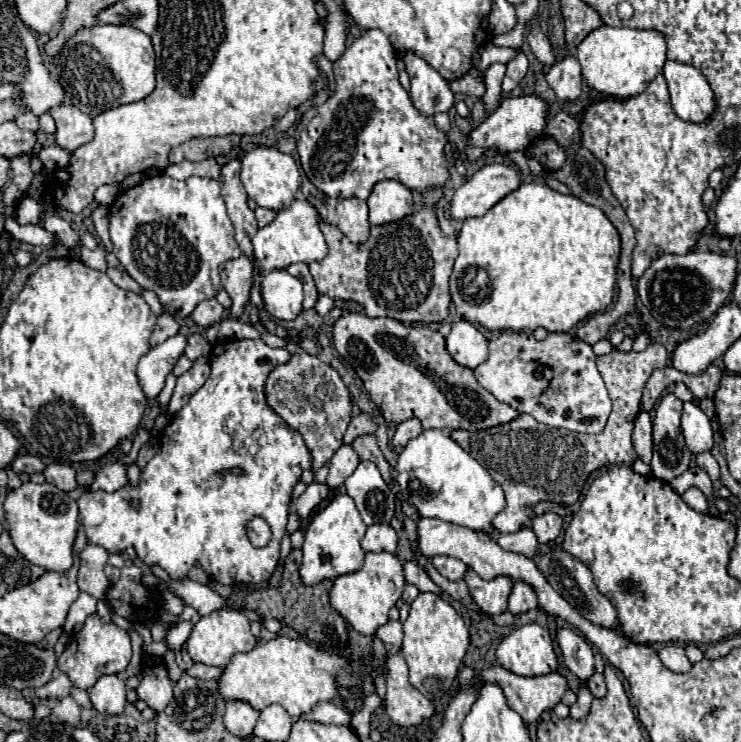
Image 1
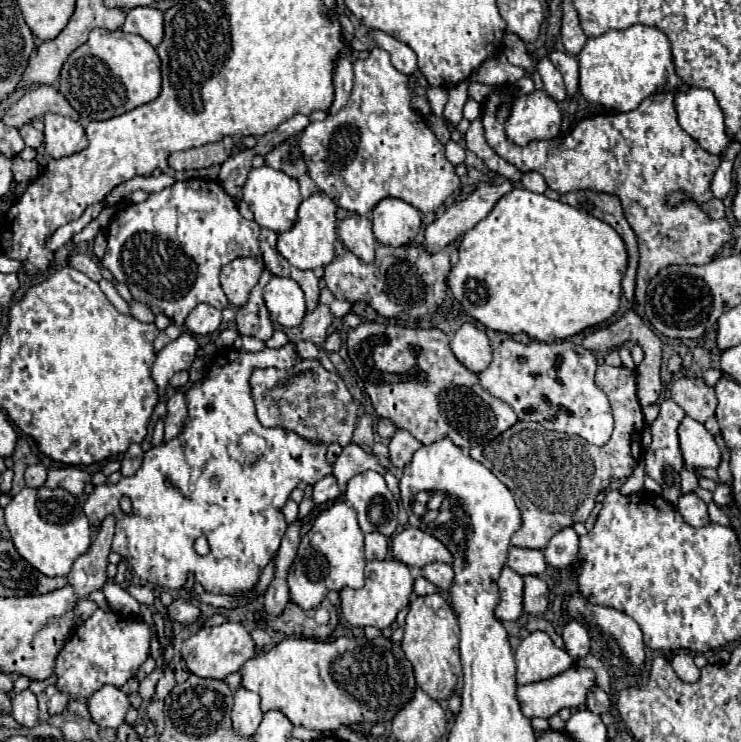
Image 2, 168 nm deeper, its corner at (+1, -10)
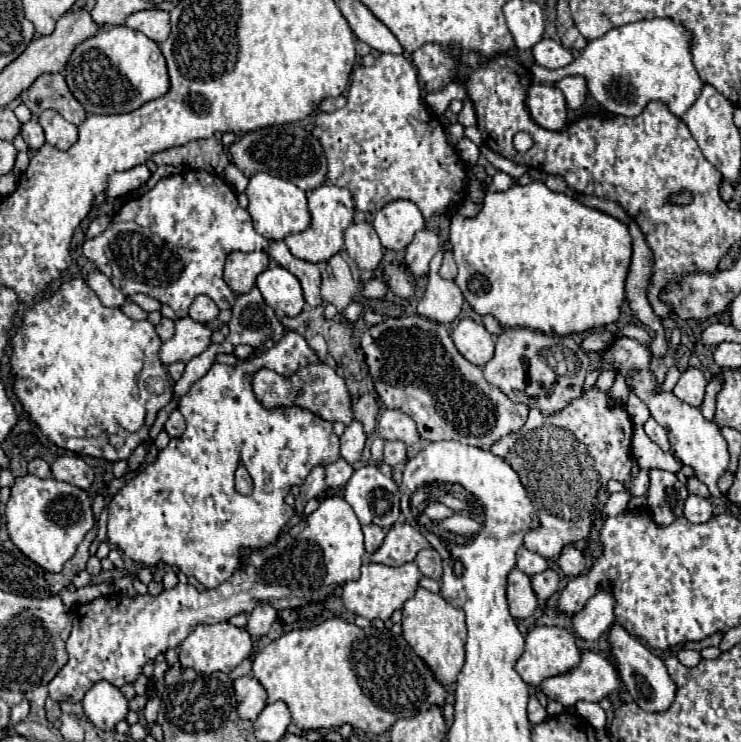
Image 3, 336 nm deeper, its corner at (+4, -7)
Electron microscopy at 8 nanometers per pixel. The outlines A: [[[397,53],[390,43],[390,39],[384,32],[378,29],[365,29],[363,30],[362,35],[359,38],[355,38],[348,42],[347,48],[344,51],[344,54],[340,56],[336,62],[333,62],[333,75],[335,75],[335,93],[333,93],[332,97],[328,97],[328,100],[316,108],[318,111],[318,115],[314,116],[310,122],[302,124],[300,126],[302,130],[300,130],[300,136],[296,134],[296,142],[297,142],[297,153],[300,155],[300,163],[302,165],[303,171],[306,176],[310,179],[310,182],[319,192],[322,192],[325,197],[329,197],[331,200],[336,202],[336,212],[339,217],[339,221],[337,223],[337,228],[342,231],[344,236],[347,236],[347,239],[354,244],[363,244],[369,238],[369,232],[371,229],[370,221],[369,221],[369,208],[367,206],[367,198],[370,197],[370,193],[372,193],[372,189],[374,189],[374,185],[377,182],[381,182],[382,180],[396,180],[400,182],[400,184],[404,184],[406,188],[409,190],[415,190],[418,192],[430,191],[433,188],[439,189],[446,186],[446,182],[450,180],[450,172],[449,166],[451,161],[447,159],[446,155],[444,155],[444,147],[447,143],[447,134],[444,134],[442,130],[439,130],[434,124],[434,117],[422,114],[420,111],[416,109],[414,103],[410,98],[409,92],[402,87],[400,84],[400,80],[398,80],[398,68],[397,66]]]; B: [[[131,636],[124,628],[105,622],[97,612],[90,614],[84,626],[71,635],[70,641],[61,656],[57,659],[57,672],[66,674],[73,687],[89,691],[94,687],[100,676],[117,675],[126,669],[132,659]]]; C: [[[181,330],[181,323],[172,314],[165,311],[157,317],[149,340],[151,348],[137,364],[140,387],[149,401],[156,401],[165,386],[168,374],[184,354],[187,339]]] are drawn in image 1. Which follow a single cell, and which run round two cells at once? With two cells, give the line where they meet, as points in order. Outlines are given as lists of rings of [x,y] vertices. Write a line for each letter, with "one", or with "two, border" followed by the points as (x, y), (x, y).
A: two, border (366, 201), (353, 196), (339, 199), (336, 202)
B: one
C: two, border (181, 331), (166, 339), (151, 347)

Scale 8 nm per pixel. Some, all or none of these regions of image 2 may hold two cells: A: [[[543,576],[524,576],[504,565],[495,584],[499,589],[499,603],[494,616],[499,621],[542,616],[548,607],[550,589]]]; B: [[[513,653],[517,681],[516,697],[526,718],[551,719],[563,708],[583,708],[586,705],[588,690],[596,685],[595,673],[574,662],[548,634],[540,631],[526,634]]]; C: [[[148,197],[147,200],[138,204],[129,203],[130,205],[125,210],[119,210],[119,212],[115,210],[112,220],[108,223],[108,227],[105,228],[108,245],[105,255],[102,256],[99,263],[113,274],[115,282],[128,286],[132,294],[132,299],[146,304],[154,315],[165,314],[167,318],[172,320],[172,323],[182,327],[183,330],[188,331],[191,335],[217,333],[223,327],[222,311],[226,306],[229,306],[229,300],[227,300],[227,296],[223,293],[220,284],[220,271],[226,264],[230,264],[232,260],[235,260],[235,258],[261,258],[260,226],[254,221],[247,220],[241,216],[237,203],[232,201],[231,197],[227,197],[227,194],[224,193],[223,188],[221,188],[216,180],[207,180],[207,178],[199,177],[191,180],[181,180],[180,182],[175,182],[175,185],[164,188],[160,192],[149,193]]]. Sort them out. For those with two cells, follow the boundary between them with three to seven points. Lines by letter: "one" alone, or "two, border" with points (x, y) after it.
A: two, border (524, 577), (522, 579), (521, 605), (521, 614), (523, 616)
B: two, border (575, 662), (567, 669), (551, 677), (517, 685)
C: two, border (221, 311), (212, 305), (203, 302), (199, 303), (186, 316), (183, 327)

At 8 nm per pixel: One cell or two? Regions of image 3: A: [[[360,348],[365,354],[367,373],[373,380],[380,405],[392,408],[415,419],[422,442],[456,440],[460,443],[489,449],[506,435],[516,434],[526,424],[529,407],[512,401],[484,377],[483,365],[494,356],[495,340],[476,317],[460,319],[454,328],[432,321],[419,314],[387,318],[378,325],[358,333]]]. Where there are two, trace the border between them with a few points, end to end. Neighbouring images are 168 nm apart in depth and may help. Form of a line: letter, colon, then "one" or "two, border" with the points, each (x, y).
A: two, border (451, 329), (450, 337), (457, 350), (465, 358), (482, 367)

